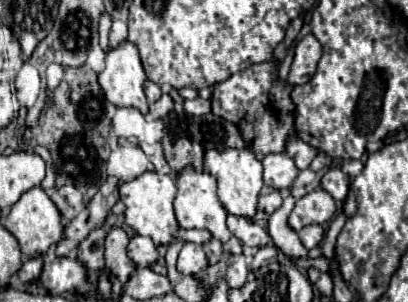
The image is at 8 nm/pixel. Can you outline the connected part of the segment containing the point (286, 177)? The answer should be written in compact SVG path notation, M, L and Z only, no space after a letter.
M280 152L280 154L266 154L262 158L264 164L264 186L266 188L276 188L276 190L288 190L298 176L298 170L294 166L294 160Z

